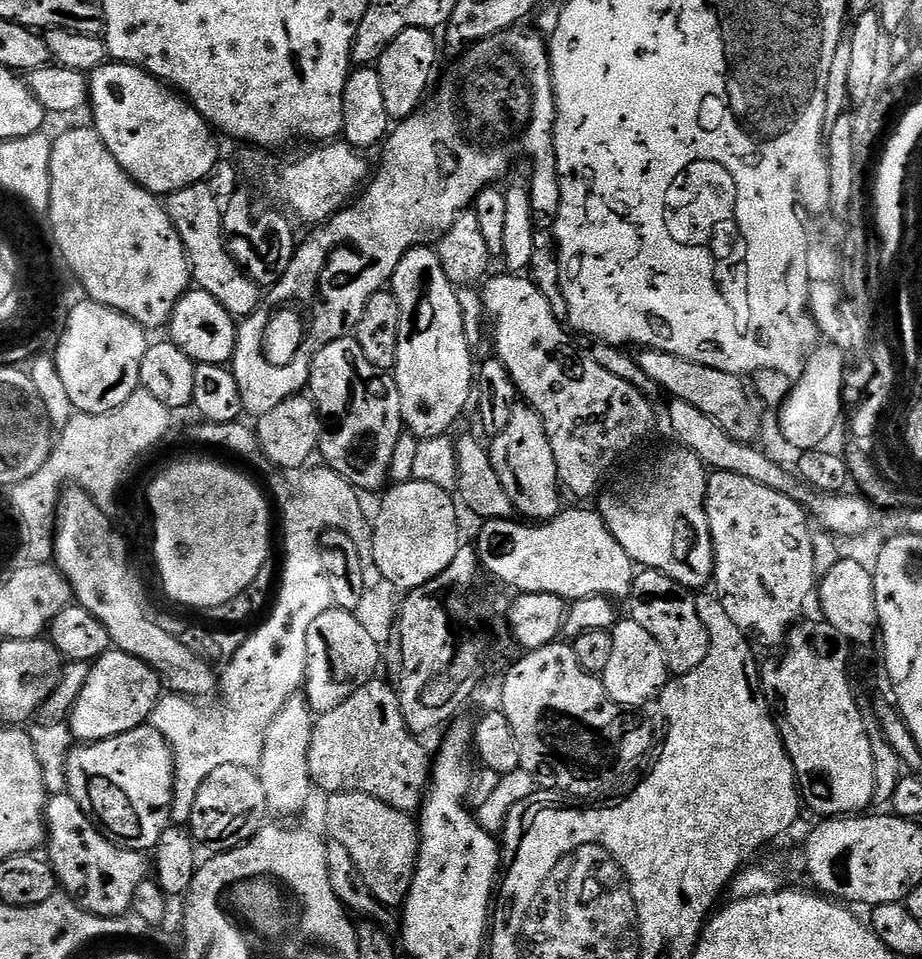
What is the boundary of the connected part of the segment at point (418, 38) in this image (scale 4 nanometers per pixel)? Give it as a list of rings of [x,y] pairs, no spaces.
[[[426,28],[402,30],[378,61],[378,71],[382,82],[382,99],[386,101],[386,114],[389,121],[399,122],[415,116],[429,95],[428,83],[432,80],[432,71],[436,68],[436,40]]]

